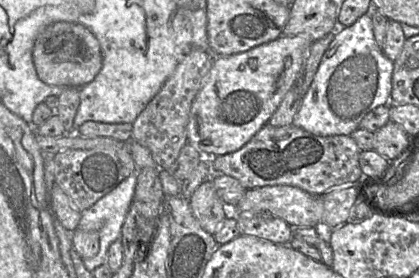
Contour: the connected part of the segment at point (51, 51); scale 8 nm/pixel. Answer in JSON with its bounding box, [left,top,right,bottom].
[33,21,102,88]

